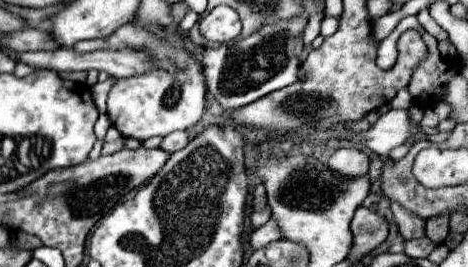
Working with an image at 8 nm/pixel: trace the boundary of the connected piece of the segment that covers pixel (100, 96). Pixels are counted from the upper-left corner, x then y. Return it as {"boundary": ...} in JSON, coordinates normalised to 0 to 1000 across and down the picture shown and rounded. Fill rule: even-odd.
{"boundary":[[[239,285],[239,292],[231,292],[226,307],[197,322],[197,360],[201,360],[201,382],[205,382],[205,397],[209,397],[214,427],[226,427],[226,367],[231,367],[231,345],[235,345],[235,330],[244,322],[244,315],[239,315],[244,300],[248,300],[248,292]]]}

